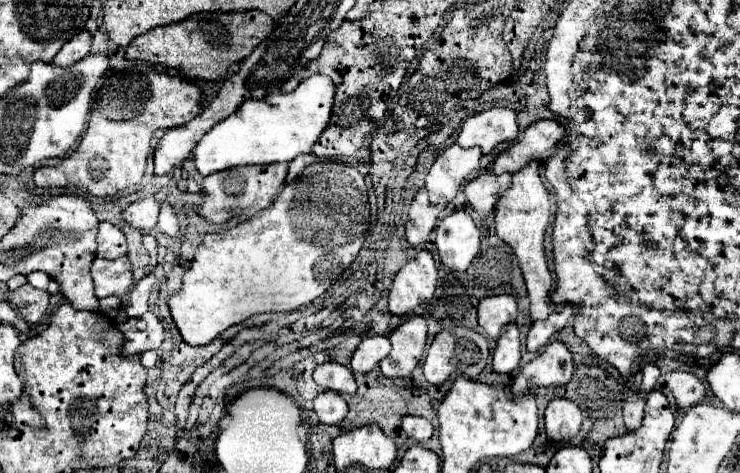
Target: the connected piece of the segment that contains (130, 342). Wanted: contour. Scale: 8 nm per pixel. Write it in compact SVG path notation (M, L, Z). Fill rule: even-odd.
M143 313L141 317L131 317L125 323L115 323L115 327L123 333L125 343L119 355L143 355L145 351L157 351L163 343L163 325L155 317L155 313Z

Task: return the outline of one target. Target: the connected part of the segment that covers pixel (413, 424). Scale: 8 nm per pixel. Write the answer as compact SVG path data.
M405 415L405 417L403 417L403 431L405 431L411 439L415 439L415 441L419 441L419 443L425 443L425 441L431 439L433 425L431 425L427 419L423 419L423 417Z

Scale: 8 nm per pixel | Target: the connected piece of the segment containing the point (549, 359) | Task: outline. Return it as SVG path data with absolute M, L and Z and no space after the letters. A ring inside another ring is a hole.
M563 341L549 343L539 357L521 367L531 385L565 385L573 375L571 351Z

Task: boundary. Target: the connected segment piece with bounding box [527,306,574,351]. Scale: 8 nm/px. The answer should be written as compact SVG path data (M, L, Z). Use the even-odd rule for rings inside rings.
M566 306L561 312L552 313L545 320L535 321L529 335L527 335L527 349L539 351L545 347L551 335L561 331L573 314L573 307Z

